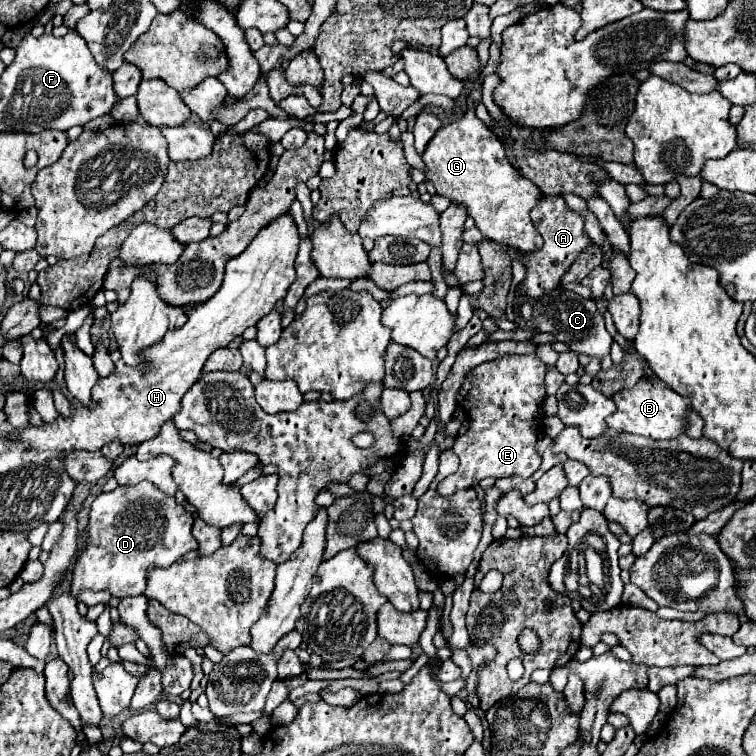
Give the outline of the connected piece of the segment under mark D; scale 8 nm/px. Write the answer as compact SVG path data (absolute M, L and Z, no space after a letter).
M141 482L131 488L115 488L113 492L99 494L89 512L89 532L87 542L73 566L73 584L71 594L77 596L83 588L91 590L107 590L113 598L125 598L125 596L139 596L145 588L145 576L147 570L157 566L171 566L181 556L185 556L191 550L197 550L197 540L191 534L193 516L187 512L173 496L165 496L165 500L159 500L155 494L155 486L151 482Z

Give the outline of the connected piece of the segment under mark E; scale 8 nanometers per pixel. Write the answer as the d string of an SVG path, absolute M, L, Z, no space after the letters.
M527 354L527 356L505 356L495 362L493 360L483 362L467 374L465 382L459 388L461 398L457 398L457 404L467 410L469 428L463 436L455 438L453 452L459 456L461 462L459 462L459 470L455 474L447 476L439 484L441 496L449 496L457 490L471 488L475 482L481 482L487 476L493 476L493 478L503 478L503 476L529 478L529 476L533 476L533 472L541 466L541 456L537 452L537 440L539 440L539 422L545 416L545 410L543 410L545 372L547 370L545 370L543 362L535 354Z

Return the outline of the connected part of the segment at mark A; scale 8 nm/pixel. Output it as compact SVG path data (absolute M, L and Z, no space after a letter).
M541 196L537 206L529 212L535 228L539 230L543 238L543 248L525 254L523 266L527 268L527 274L519 286L519 292L531 298L541 298L545 292L551 292L559 286L563 274L571 268L571 264L577 260L577 256L591 244L591 238L585 232L585 220L581 214L573 212L563 196Z

